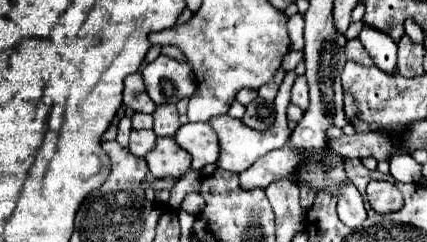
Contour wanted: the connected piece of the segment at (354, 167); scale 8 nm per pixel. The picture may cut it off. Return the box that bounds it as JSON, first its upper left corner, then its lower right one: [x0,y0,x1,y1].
[343,158,393,194]

